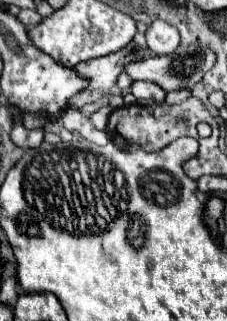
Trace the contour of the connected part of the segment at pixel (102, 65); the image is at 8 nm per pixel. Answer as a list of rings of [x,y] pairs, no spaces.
[[[128,43],[124,49],[110,53],[108,57],[96,57],[96,59],[88,59],[80,65],[76,65],[76,73],[82,79],[88,79],[88,87],[80,93],[74,95],[74,99],[70,99],[68,107],[80,109],[88,103],[96,103],[104,97],[110,95],[110,89],[116,85],[118,75],[124,71],[124,67],[132,61],[140,61],[146,57],[146,51],[142,47],[138,47],[136,43]]]

